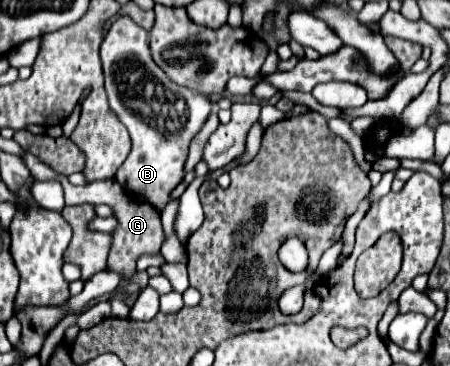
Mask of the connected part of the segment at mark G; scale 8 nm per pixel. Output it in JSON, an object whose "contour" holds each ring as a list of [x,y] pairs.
{"contour":[[[25,153],[23,157],[25,165],[29,167],[31,175],[37,181],[59,181],[63,191],[65,191],[65,203],[67,205],[83,205],[83,203],[91,203],[91,205],[109,205],[113,209],[113,217],[117,219],[117,227],[113,229],[111,237],[113,237],[113,249],[109,253],[109,271],[121,273],[123,279],[129,279],[135,273],[135,261],[143,255],[143,253],[157,253],[161,249],[163,243],[163,229],[161,229],[161,219],[159,213],[145,203],[137,203],[133,201],[123,187],[115,181],[115,179],[107,179],[107,181],[93,181],[87,187],[75,187],[69,183],[69,179],[65,175],[59,175],[57,171],[53,171],[49,165],[45,165],[43,161],[39,161],[37,157],[33,157],[31,153]]]}

